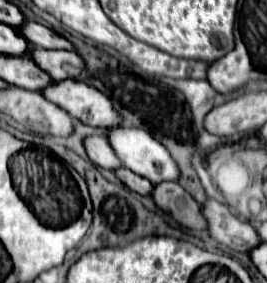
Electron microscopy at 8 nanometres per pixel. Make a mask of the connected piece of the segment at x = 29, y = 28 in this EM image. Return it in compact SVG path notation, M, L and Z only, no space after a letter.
M25 21L21 27L17 27L19 35L25 37L31 45L35 47L41 47L41 49L67 49L67 51L73 51L73 45L59 37L53 29L45 27L45 25L39 25L35 21Z

